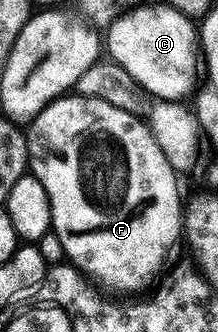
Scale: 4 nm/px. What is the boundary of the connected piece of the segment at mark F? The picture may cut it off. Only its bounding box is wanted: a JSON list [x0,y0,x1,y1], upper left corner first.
[25,94,185,290]

